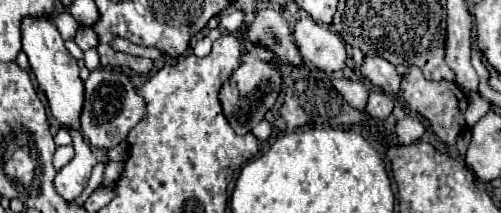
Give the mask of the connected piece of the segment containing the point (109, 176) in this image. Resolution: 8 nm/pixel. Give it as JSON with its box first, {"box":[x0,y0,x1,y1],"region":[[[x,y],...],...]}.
{"box":[99,161,123,187],"region":[[[109,161],[107,167],[105,167],[105,171],[103,171],[103,181],[101,181],[99,187],[109,187],[113,181],[117,181],[117,177],[119,177],[121,171],[123,171],[123,161],[121,163]]]}

